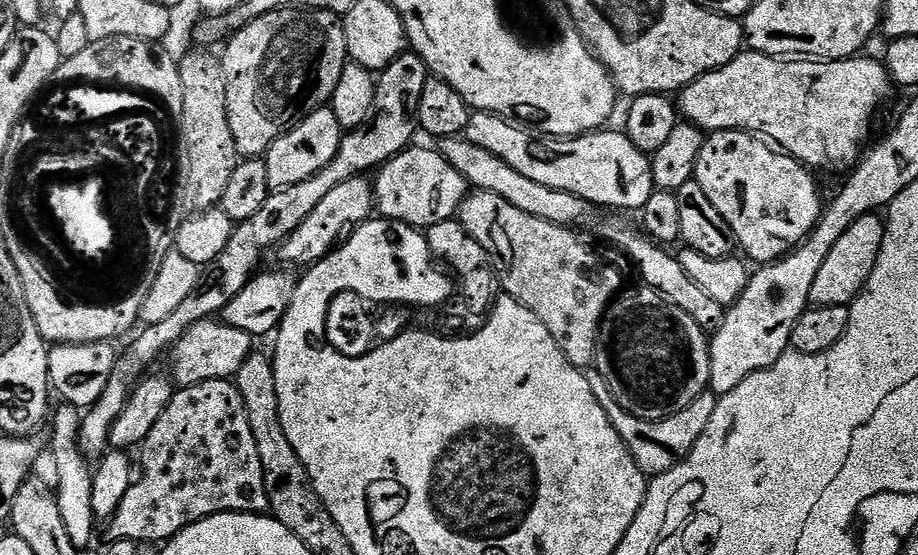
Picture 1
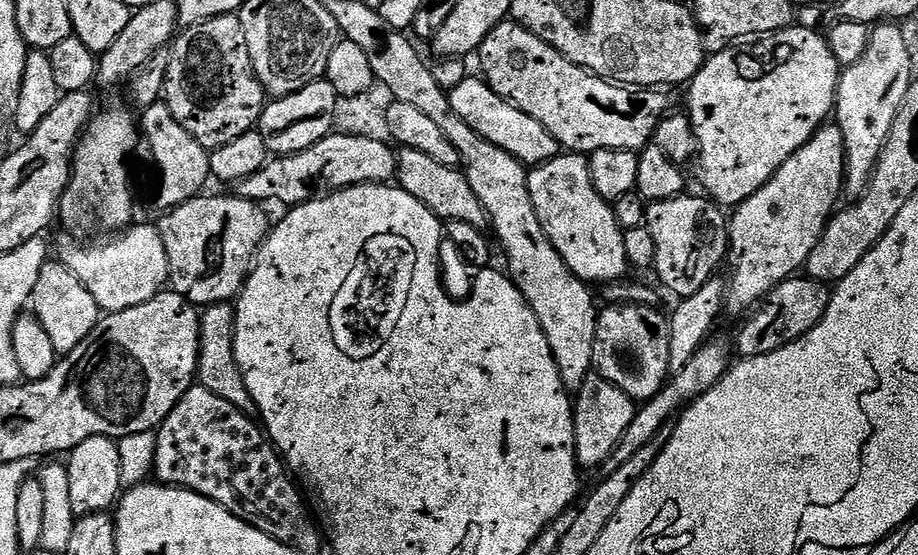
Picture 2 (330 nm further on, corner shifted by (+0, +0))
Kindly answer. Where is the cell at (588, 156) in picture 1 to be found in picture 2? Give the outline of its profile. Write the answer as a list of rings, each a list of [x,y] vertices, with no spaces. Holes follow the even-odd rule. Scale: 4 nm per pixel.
[[[469,78],[458,82],[458,86],[454,86],[448,97],[454,114],[458,114],[458,118],[462,118],[466,126],[470,126],[470,130],[486,138],[486,142],[506,150],[506,154],[510,154],[521,164],[525,166],[545,164],[547,160],[553,160],[554,157],[561,155],[562,149],[554,134],[550,134],[550,130],[546,130],[542,122],[530,118],[530,114],[526,114],[511,100],[499,96],[489,86],[487,80]]]

